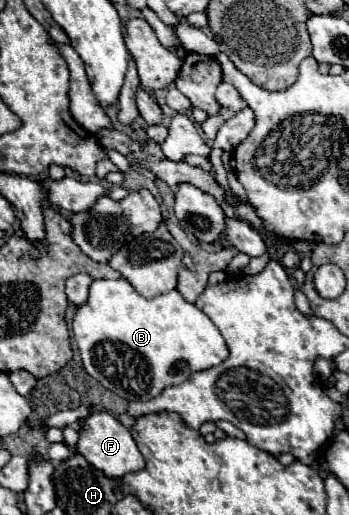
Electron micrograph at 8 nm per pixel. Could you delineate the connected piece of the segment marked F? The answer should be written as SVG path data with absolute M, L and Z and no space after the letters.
M93 412L79 430L77 452L83 454L91 466L101 470L107 478L123 478L129 472L139 472L145 468L145 460L131 436L131 432L111 414L107 412Z

